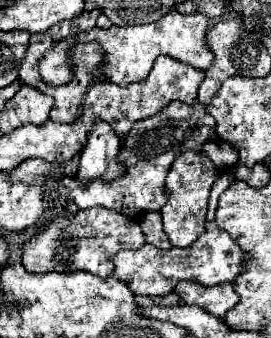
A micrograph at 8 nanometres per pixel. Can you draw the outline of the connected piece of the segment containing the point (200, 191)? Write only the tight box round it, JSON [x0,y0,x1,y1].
[161,151,217,247]

